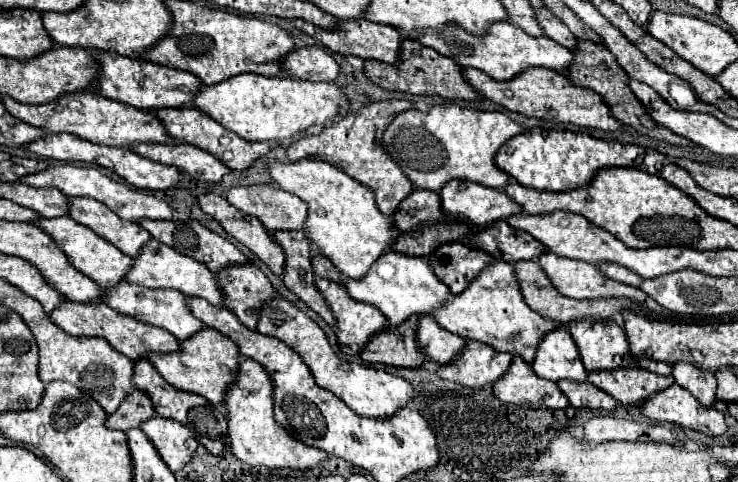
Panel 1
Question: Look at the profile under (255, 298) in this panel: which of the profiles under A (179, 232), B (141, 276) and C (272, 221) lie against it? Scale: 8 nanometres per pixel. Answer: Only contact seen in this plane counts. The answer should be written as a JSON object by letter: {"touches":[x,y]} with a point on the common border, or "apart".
{"A":{"touches":[231,264]},"B":{"touches":[219,289]},"C":"apart"}

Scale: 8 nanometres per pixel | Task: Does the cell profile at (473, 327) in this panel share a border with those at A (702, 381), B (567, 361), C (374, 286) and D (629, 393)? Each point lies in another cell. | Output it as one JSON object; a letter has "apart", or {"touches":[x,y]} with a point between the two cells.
{"A":"apart","B":{"touches":[540,340]},"C":{"touches":[441,304]},"D":"apart"}

